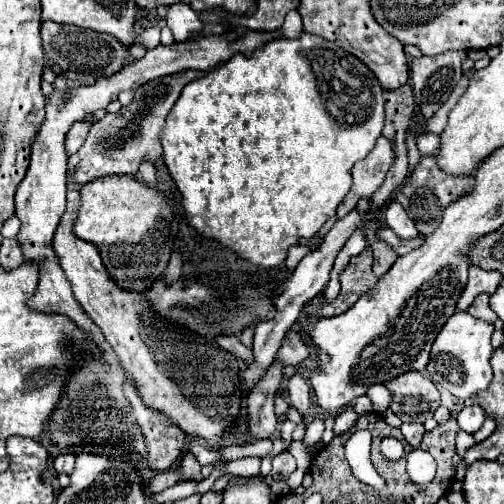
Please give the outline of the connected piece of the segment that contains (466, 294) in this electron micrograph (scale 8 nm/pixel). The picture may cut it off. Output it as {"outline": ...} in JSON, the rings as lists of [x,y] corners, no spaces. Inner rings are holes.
{"outline":[[[471,266],[469,268],[469,282],[467,282],[467,288],[463,290],[463,294],[457,302],[457,310],[467,310],[471,306],[471,302],[475,300],[475,296],[481,294],[481,292],[487,292],[487,294],[497,292],[501,280],[503,280],[501,272]]]}

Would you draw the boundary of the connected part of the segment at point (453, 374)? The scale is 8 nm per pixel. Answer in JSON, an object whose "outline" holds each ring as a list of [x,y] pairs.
{"outline":[[[455,312],[441,328],[439,336],[435,338],[435,344],[431,348],[431,358],[427,364],[427,376],[457,398],[469,398],[485,390],[493,378],[489,366],[489,358],[493,354],[491,334],[493,334],[493,324],[477,320],[467,312]]]}

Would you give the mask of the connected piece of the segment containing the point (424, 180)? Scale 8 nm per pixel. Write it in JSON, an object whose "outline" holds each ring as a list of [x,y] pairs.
{"outline":[[[421,156],[421,162],[415,166],[415,170],[409,174],[409,178],[395,190],[395,202],[399,202],[407,214],[411,216],[411,220],[415,222],[415,226],[419,228],[421,234],[431,234],[437,224],[441,222],[443,210],[447,208],[449,202],[453,202],[455,198],[459,198],[465,192],[471,192],[475,186],[473,176],[451,176],[443,170],[439,170],[437,166],[437,156]]]}

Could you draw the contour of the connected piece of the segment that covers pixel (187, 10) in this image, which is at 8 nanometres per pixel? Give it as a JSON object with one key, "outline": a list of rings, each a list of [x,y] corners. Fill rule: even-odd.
{"outline":[[[185,2],[167,6],[165,22],[167,22],[167,28],[173,32],[177,42],[187,40],[191,32],[199,32],[203,28],[203,22],[199,20],[199,14],[195,10],[191,10],[191,6],[185,4]]]}

